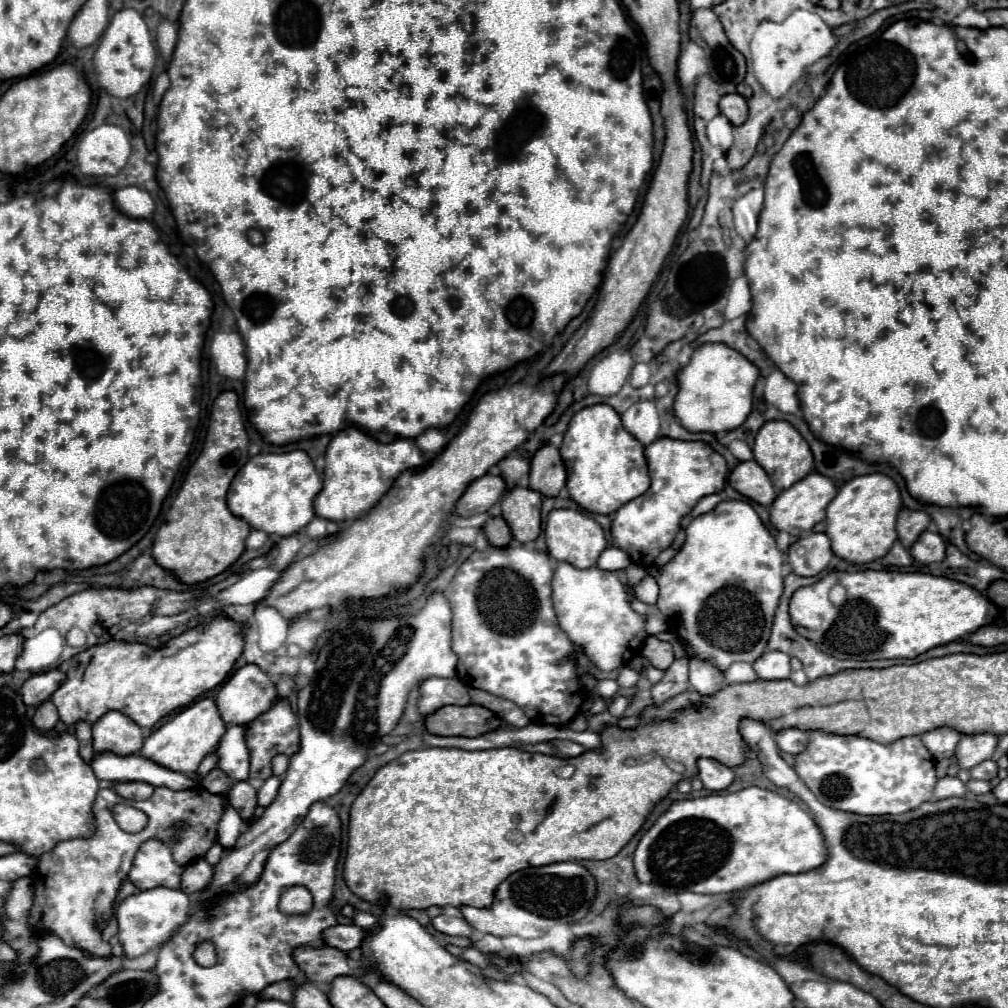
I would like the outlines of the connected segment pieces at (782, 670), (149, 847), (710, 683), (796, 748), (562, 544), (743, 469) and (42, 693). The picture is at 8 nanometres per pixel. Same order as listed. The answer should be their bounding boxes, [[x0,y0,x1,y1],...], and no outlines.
[[754,651,790,679],[128,839,184,889],[690,657,722,695],[776,729,808,755],[544,509,606,567],[728,461,776,505],[20,669,64,707]]

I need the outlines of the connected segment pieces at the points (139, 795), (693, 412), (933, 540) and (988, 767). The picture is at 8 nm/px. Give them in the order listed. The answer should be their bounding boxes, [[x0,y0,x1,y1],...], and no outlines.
[[116,783,154,799],[674,343,758,433],[910,531,946,565],[970,759,998,779]]

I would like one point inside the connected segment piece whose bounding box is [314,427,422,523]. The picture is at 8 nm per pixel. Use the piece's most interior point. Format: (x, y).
(359, 470)

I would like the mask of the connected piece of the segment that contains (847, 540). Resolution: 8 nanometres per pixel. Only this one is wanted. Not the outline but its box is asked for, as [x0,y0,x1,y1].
[824,473,902,565]

